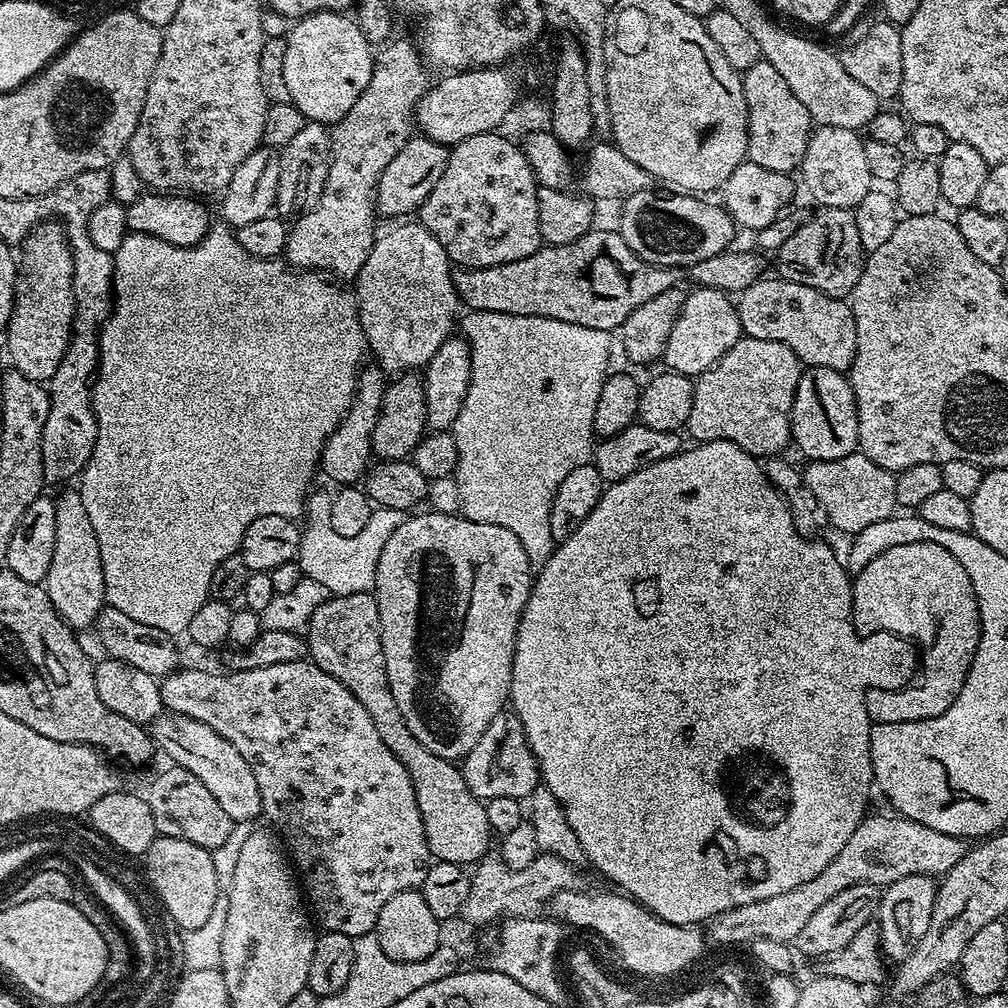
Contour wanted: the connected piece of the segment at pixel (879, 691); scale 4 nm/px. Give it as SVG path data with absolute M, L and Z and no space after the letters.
M906 542L902 546L890 546L874 562L870 562L855 573L852 582L852 624L861 636L872 632L903 633L904 620L911 616L921 616L920 636L924 639L924 652L919 657L918 675L907 686L895 690L890 688L873 688L866 696L866 714L873 724L886 722L914 722L929 720L946 711L958 698L958 690L966 682L966 674L970 670L970 662L974 662L976 647L980 641L980 611L974 594L974 586L970 586L970 578L966 570L946 550L946 546L938 546L938 542Z

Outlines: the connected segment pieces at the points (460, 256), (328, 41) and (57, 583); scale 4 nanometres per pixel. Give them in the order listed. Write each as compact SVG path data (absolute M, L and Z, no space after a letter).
M496 130L474 134L462 142L451 145L448 161L446 162L446 170L442 170L442 178L438 178L438 183L434 185L434 190L430 190L426 202L422 202L422 206L418 210L419 223L424 224L426 230L430 230L430 234L434 234L434 238L438 238L438 242L442 242L442 250L446 250L448 259L452 261L453 265L462 268L485 268L486 266L498 266L506 262L518 262L518 258L530 258L542 247L540 227L538 226L538 198L536 197L538 181L532 173L530 162L524 157L523 147L517 141L515 144L514 141L507 140L504 136L499 136L500 134Z
M315 12L309 16L304 16L291 25L290 31L286 36L286 62L282 66L282 70L286 74L286 86L290 90L291 104L298 106L298 110L302 110L305 121L314 124L323 124L325 126L337 124L346 114L346 110L350 110L350 106L354 106L354 102L358 102L358 94L362 94L362 90L366 90L366 82L370 82L373 63L373 45L368 43L366 37L362 34L362 30L356 25L356 21L351 15L342 12Z
M78 490L64 492L55 497L54 514L54 558L50 562L46 587L50 602L60 612L60 616L73 630L91 629L98 614L106 607L104 575L102 574L102 554L98 550L98 534L90 523L90 514L82 503Z

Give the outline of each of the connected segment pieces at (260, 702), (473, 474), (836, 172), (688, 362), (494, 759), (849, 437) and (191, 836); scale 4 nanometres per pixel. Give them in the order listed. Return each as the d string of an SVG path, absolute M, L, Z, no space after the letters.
M308 658L298 662L278 662L265 668L248 668L245 672L233 671L228 674L232 676L223 676L220 672L207 672L204 668L184 667L177 667L176 671L159 681L164 708L180 716L194 718L198 722L206 722L210 730L218 730L218 734L222 734L222 738L226 738L226 742L235 746L238 754L242 754L242 758L250 762L250 770L254 770L254 778L258 778L260 811L263 819L266 818L273 824L271 827L286 845L315 923L323 931L346 934L353 938L371 933L376 927L376 919L382 906L386 906L386 902L390 902L394 894L410 892L423 885L430 867L430 853L422 826L422 816L418 814L418 798L414 798L414 786L410 782L410 774L406 766L402 766L398 757L388 749L386 742L382 742L377 728L374 727L374 721L370 719L370 714L366 714L362 702L358 702L358 698L354 698L354 694L346 690L346 686L342 686L338 678L330 678L326 670L322 670Z
M475 310L469 311L467 315L465 320L463 317L459 321L458 328L472 351L470 390L466 390L466 402L462 402L462 410L458 410L458 418L452 423L450 429L453 438L456 439L456 449L458 450L458 462L454 475L458 482L460 512L467 520L486 522L494 526L506 526L506 530L510 530L510 534L514 534L514 538L518 538L518 542L522 542L532 565L539 566L545 564L552 556L554 541L550 534L550 506L558 486L562 486L566 474L570 474L570 470L574 470L574 466L582 466L591 461L594 456L594 437L596 436L594 409L598 407L598 394L602 394L604 379L610 375L608 359L612 356L614 340L609 333L602 330L594 330L590 326L574 326L570 322L562 322L558 318Z
M819 125L813 131L798 176L804 179L804 184L808 187L809 194L817 200L817 205L826 208L855 210L858 202L862 202L862 198L866 198L866 194L874 188L861 133L839 126Z
M699 286L691 290L693 292L689 291L684 297L684 305L674 322L674 330L670 330L670 338L666 338L662 364L669 372L695 378L711 364L719 362L722 354L742 339L742 333L736 306L729 293Z
M511 710L499 712L482 730L482 738L474 742L474 750L463 757L462 771L466 786L485 802L494 798L514 798L523 801L541 783L540 768L528 745L524 723Z
M805 367L800 373L798 390L792 403L791 443L800 447L800 452L809 461L846 458L857 451L858 414L852 387L845 373L832 368Z
M168 766L165 772L160 772L152 780L152 785L146 791L146 799L150 806L150 815L154 817L154 826L161 836L182 838L186 842L194 842L194 846L214 849L222 846L226 838L230 838L234 821L222 806L218 806L218 798L190 774L190 770Z

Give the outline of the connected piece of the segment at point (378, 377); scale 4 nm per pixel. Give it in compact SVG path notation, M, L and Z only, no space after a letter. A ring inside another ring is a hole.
M365 367L359 373L352 406L344 415L344 419L340 421L339 426L324 439L324 448L320 451L319 471L325 472L336 483L336 486L355 485L367 473L370 461L373 459L372 431L374 422L378 422L378 414L386 387L386 376L379 367L371 367Z

